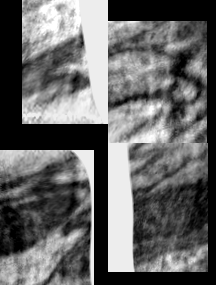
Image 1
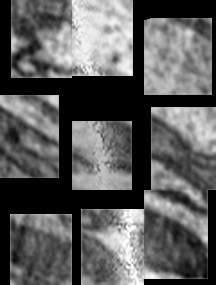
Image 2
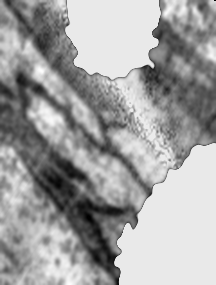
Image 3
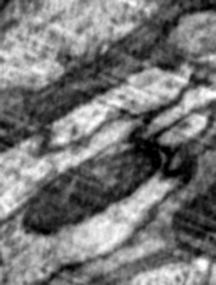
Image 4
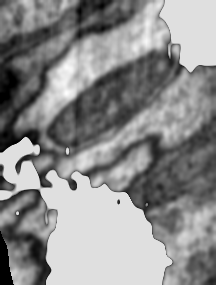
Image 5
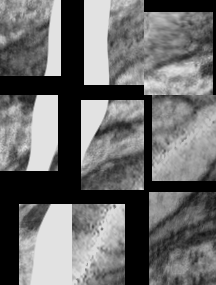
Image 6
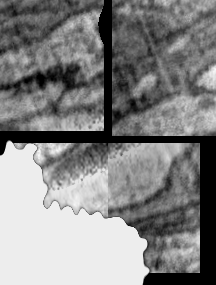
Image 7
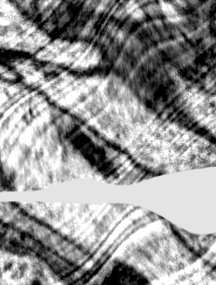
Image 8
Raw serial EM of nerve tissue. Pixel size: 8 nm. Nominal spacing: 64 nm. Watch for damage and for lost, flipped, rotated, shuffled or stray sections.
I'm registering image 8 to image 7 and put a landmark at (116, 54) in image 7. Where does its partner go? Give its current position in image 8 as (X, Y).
(203, 67)

